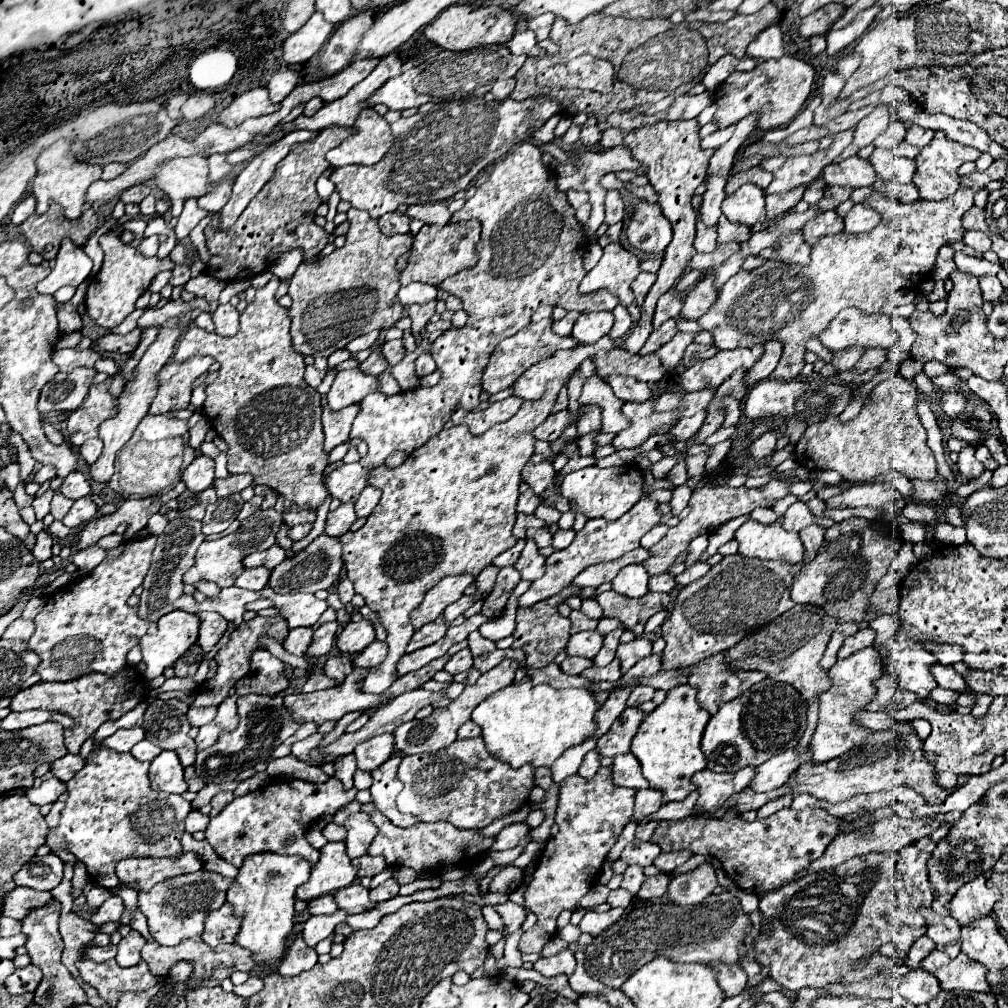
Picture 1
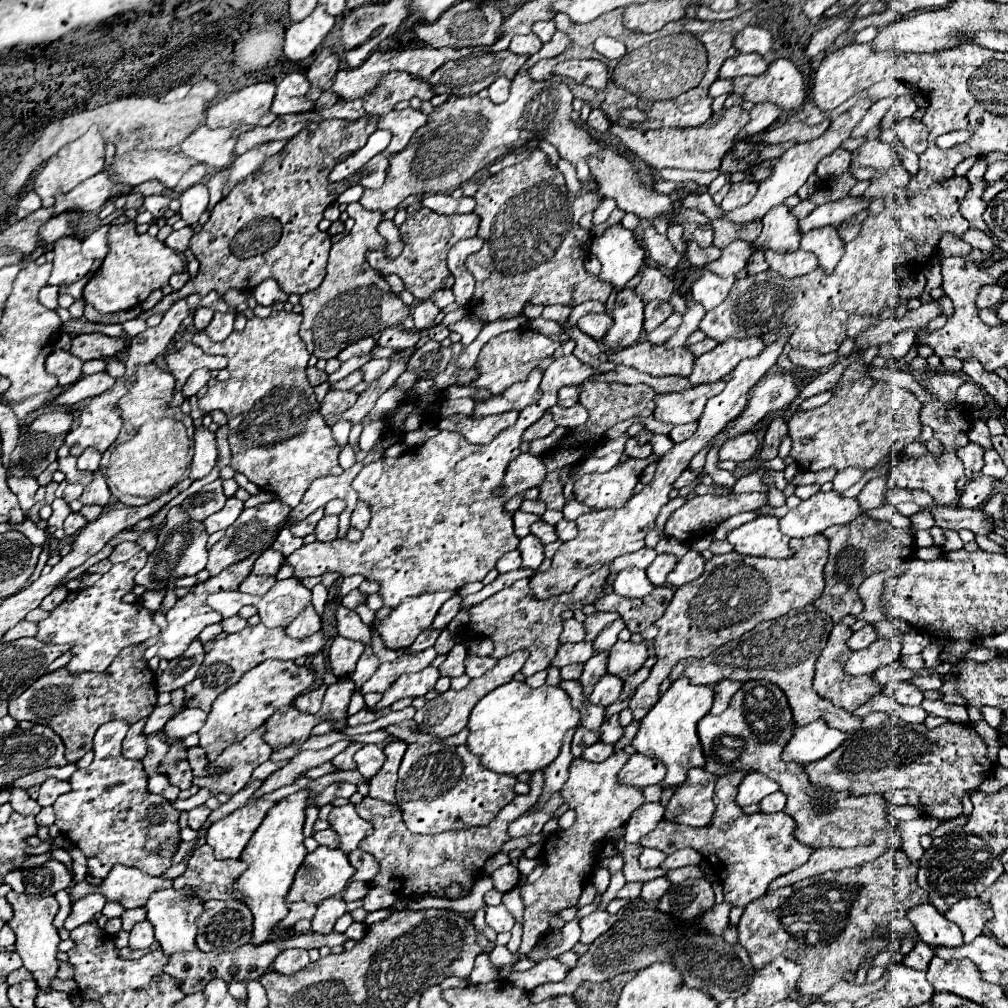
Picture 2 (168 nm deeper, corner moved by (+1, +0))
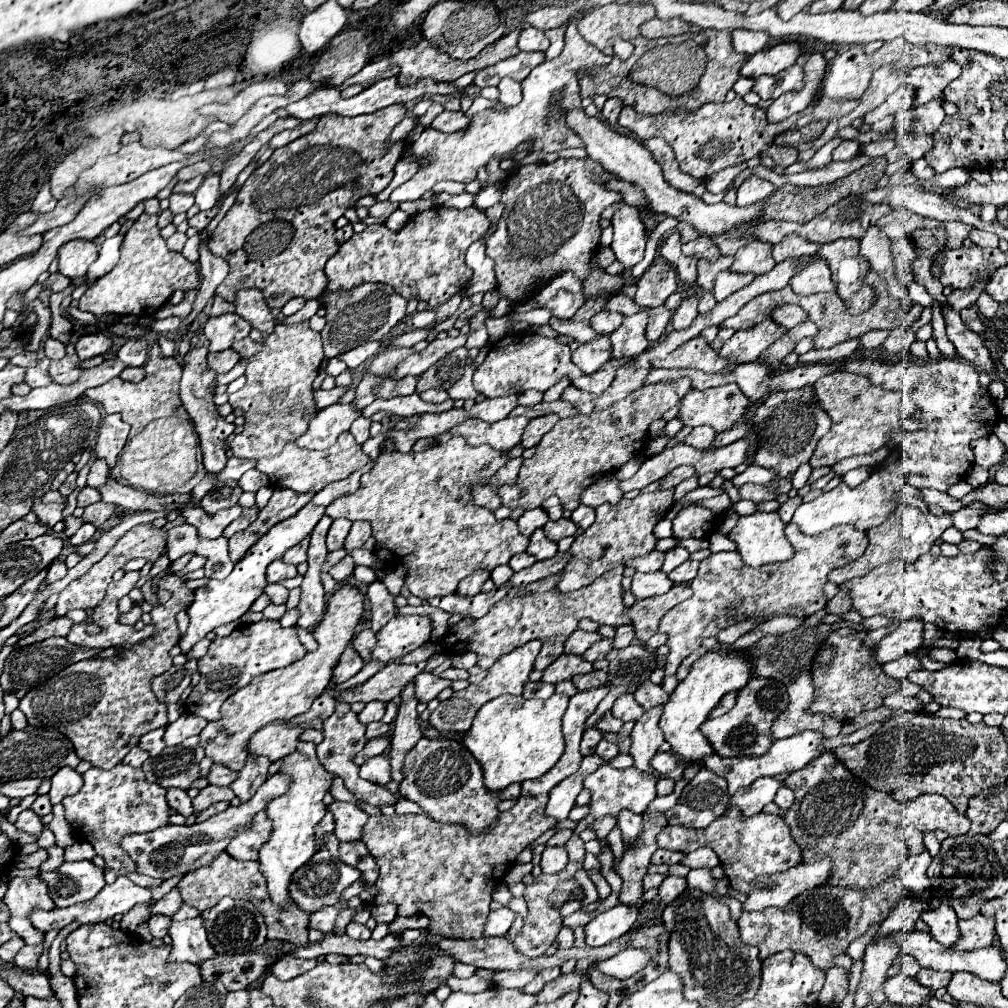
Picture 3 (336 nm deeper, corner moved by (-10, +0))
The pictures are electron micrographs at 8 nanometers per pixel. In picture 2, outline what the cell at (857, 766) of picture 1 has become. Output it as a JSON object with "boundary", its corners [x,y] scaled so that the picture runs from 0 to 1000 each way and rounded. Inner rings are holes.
{"boundary":[[[888,710],[872,722],[848,726],[830,746],[824,746],[818,754],[801,758],[803,774],[816,784],[858,790],[904,782],[912,788],[912,796],[920,808],[932,813],[949,812],[955,806],[955,788],[969,782],[983,764],[985,758],[977,752],[977,738],[961,718],[938,716],[920,724],[918,718],[900,718]]]}

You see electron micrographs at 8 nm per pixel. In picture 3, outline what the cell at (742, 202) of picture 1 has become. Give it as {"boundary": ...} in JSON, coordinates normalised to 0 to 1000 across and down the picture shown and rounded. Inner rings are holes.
{"boundary":[[[744,175],[736,181],[736,185],[732,187],[732,204],[744,204],[750,202],[758,196],[762,196],[768,190],[768,183],[762,179],[756,179],[752,175]]]}

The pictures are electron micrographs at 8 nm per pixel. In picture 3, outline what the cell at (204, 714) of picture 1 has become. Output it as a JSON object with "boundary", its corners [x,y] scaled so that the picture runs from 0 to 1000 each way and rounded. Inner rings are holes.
{"boundary":[[[183,706],[175,716],[171,716],[171,718],[165,720],[163,736],[165,736],[165,740],[179,738],[181,734],[185,734],[188,730],[194,730],[204,718],[206,716],[202,712],[196,712],[196,710],[190,710],[190,708]]]}

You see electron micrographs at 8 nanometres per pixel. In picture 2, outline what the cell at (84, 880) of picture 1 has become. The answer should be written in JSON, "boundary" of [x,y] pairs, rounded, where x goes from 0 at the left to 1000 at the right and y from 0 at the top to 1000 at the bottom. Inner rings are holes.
{"boundary":[[[116,857],[112,859],[110,867],[102,873],[100,879],[94,879],[88,875],[76,875],[72,883],[68,883],[68,887],[72,887],[74,893],[78,893],[90,885],[98,885],[108,895],[112,893],[122,897],[124,901],[138,901],[148,893],[152,885],[164,883],[168,879],[172,879],[172,873],[166,873],[162,869],[148,869],[138,861]]]}

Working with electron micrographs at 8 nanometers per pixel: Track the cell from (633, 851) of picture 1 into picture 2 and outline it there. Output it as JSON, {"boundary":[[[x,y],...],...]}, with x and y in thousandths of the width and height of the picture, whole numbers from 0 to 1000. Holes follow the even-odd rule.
{"boundary":[[[636,841],[634,847],[634,855],[638,861],[652,861],[656,855],[660,853],[660,847],[656,843],[648,843],[648,841]]]}

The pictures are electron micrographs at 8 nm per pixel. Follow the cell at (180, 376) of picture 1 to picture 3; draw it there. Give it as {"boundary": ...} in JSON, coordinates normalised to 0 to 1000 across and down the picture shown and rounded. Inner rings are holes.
{"boundary":[[[230,345],[222,349],[208,349],[206,351],[206,361],[214,361],[214,369],[226,369],[234,363],[238,357],[238,351],[234,351]]]}

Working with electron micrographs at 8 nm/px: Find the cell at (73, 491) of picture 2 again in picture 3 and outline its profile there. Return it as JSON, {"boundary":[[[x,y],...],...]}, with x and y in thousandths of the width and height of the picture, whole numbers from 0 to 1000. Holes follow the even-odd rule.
{"boundary":[[[81,484],[81,488],[77,490],[77,502],[81,502],[81,504],[85,504],[85,502],[89,502],[89,500],[93,500],[93,498],[99,498],[101,496],[101,492],[99,492],[99,488],[95,486],[95,484]]]}

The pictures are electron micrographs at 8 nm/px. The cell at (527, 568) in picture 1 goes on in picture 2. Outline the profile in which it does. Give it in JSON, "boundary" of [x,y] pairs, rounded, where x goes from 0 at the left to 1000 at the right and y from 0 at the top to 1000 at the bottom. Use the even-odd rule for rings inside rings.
{"boundary":[[[523,530],[521,534],[517,534],[513,546],[519,552],[519,563],[533,565],[537,562],[537,558],[541,556],[541,552],[539,552],[539,540],[529,530]]]}

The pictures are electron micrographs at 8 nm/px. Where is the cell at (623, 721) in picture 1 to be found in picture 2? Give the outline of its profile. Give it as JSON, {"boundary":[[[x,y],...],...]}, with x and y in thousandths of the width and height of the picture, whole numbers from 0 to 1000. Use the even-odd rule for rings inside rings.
{"boundary":[[[608,708],[604,714],[600,714],[598,716],[598,720],[596,720],[596,736],[598,738],[612,738],[614,736],[614,732],[618,730],[618,720],[614,718],[614,708]]]}

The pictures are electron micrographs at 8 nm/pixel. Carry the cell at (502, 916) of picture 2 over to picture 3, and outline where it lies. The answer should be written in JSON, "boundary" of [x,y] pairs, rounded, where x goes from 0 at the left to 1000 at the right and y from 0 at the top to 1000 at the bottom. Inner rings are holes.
{"boundary":[[[496,901],[484,907],[482,919],[480,919],[480,931],[488,931],[488,929],[500,929],[504,925],[504,921],[510,915],[510,905],[506,901]]]}

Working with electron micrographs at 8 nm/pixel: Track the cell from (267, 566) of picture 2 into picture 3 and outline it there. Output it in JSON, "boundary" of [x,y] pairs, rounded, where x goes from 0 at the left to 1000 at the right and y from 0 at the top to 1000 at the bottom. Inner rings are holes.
{"boundary":[[[274,556],[266,562],[266,577],[276,577],[280,573],[292,573],[294,562],[286,562],[280,556]]]}

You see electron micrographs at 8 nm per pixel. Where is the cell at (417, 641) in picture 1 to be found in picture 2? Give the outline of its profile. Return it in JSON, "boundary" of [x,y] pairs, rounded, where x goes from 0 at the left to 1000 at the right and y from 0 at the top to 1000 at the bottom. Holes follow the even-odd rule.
{"boundary":[[[449,591],[449,593],[445,593],[439,601],[438,601],[438,605],[434,607],[434,611],[432,611],[432,615],[430,615],[430,619],[428,619],[428,625],[434,625],[434,627],[438,627],[438,625],[441,625],[443,623],[443,619],[453,611],[453,607],[457,605],[457,591]]]}

